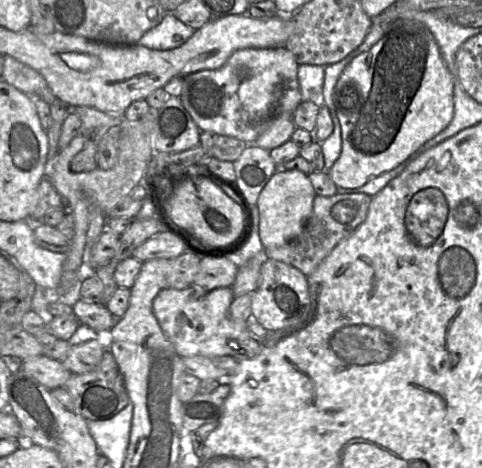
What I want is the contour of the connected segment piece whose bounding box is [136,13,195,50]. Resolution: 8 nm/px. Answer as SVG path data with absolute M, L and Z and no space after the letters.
M166 13L161 23L147 31L136 44L154 50L171 50L181 46L194 31L172 13Z

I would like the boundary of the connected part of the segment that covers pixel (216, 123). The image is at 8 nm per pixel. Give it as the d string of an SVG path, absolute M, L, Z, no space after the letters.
M286 47L240 49L232 53L219 69L185 76L179 98L200 131L234 137L247 144L254 143L274 118L282 113L294 113L302 102L298 66L294 55Z

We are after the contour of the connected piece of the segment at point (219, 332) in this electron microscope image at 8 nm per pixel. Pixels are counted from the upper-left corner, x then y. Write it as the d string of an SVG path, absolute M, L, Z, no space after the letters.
M196 285L181 290L164 288L153 301L153 313L180 357L231 356L234 342L244 342L251 337L246 322L234 320L230 315L233 299L231 287L210 291Z

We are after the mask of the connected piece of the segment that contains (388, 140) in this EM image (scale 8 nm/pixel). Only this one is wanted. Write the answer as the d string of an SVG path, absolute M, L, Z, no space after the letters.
M396 20L391 25L390 30L388 30L376 44L374 44L368 51L356 56L345 67L333 91L333 103L341 127L342 146L339 158L327 174L336 186L343 188L359 188L377 176L400 165L420 146L443 131L449 125L454 115L454 81L451 73L445 65L439 46L430 29L419 21Z

